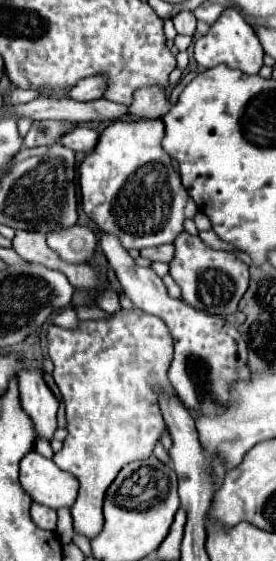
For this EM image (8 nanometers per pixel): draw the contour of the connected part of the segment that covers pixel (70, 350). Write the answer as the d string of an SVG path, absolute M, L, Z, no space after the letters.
M138 308L122 310L108 320L80 322L76 330L64 330L60 326L48 328L48 356L54 362L54 382L60 390L68 418L68 438L64 440L64 448L56 452L52 460L60 470L70 472L80 484L78 496L70 506L70 514L74 532L86 536L88 540L102 532L102 500L110 482L128 462L148 458L154 450L154 444L166 430L158 408L158 396L152 388L158 386L168 394L174 394L174 388L168 380L170 354L174 354L174 348L166 324L158 316L144 314Z

